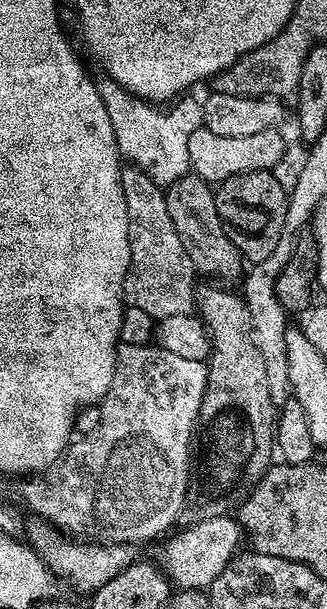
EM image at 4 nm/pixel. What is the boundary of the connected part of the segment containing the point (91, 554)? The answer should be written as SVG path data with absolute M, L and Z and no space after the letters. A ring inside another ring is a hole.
M36 520L36 523L29 528L28 538L32 549L44 559L45 566L57 579L65 578L70 585L77 586L80 590L88 590L87 592L95 592L98 588L102 588L108 580L114 580L118 572L125 570L134 561L131 545L101 544L96 540L73 540L57 532L43 520Z

